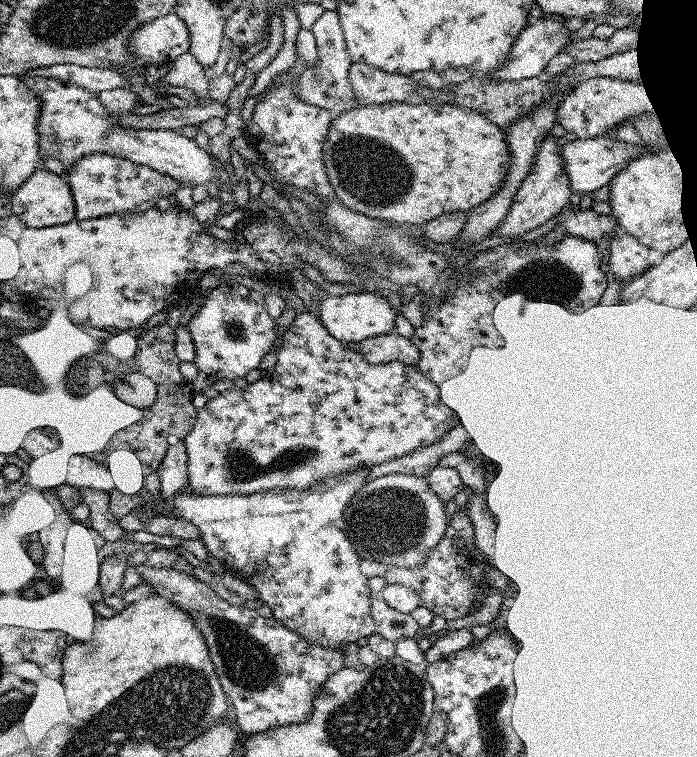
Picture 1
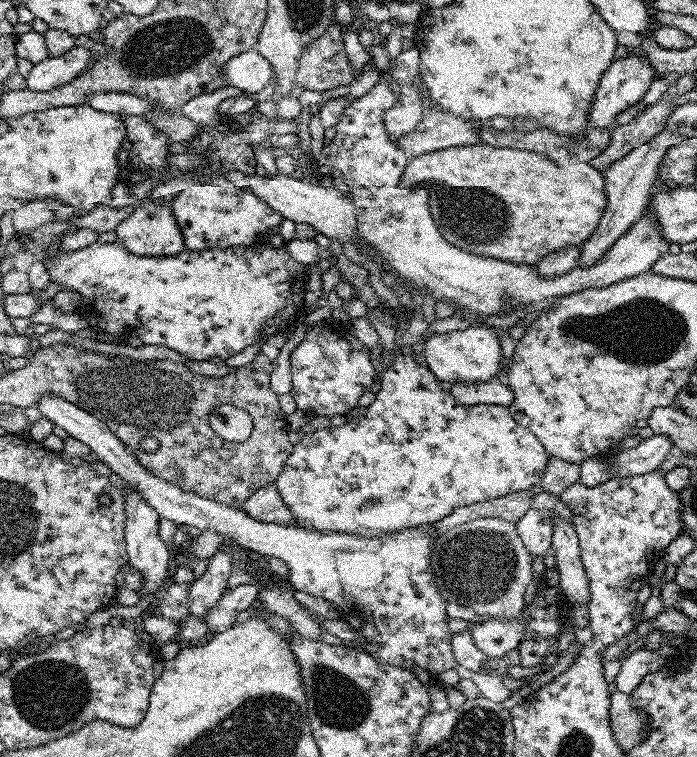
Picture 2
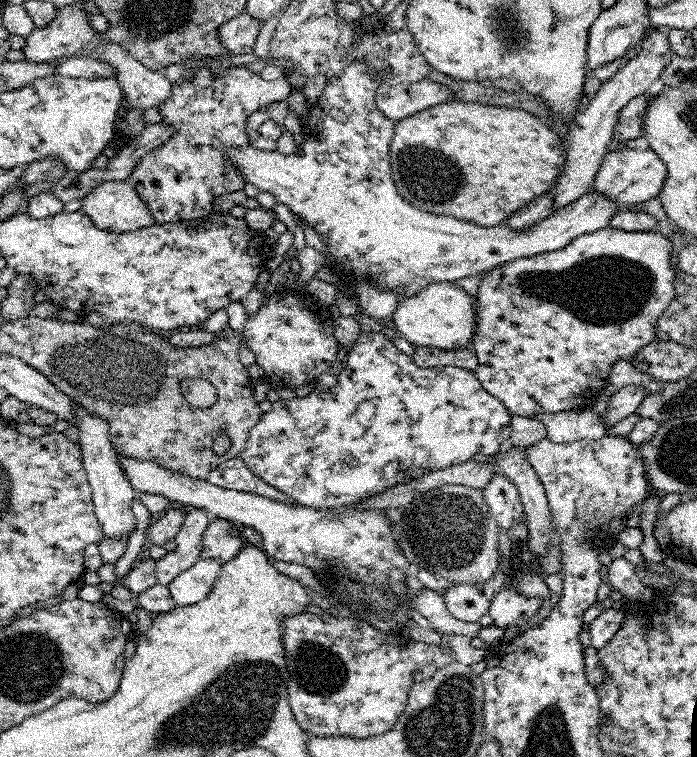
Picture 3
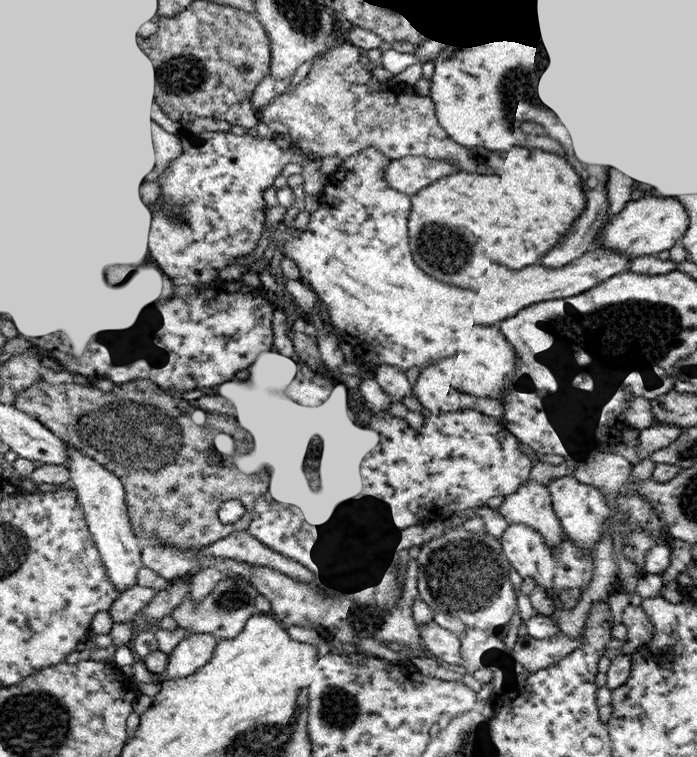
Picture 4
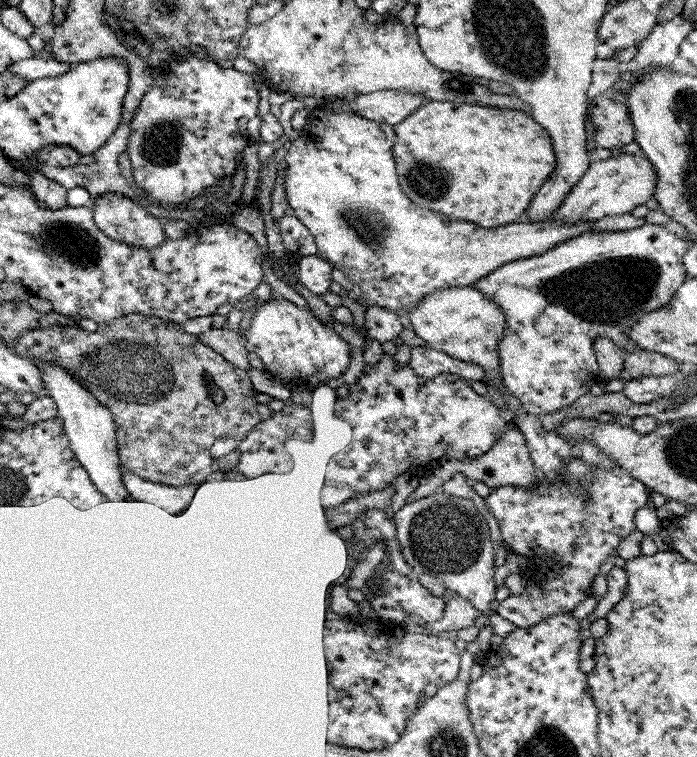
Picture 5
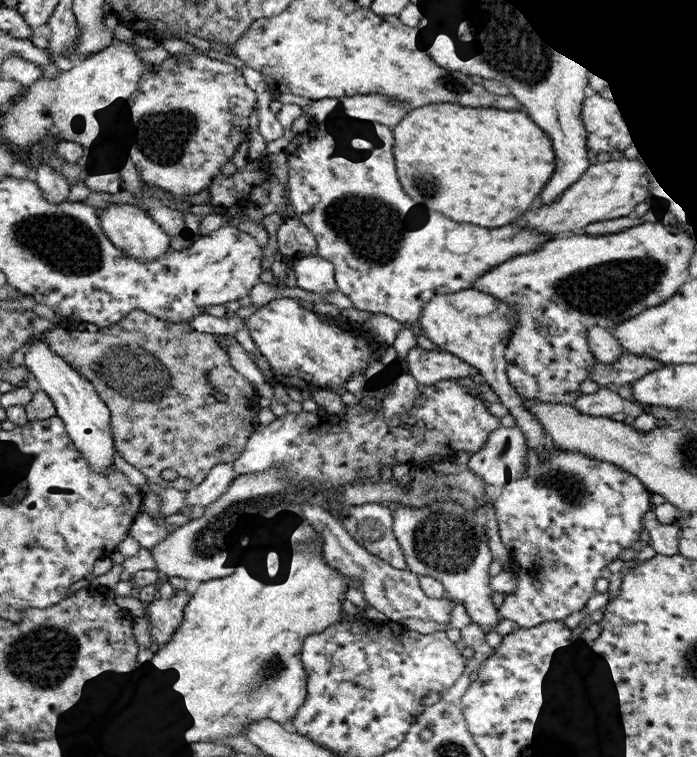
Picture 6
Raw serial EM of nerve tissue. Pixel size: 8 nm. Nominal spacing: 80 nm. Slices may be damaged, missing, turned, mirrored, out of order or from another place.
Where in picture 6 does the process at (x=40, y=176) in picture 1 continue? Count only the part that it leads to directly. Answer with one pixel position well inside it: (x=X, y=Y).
(x=134, y=230)

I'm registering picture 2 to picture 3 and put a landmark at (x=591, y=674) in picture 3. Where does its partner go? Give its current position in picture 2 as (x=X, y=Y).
(x=617, y=716)

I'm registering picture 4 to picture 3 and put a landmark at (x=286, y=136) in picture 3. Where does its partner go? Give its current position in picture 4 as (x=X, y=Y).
(x=302, y=204)

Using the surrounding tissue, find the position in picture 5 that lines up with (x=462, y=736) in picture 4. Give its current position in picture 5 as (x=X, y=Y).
(x=448, y=696)

